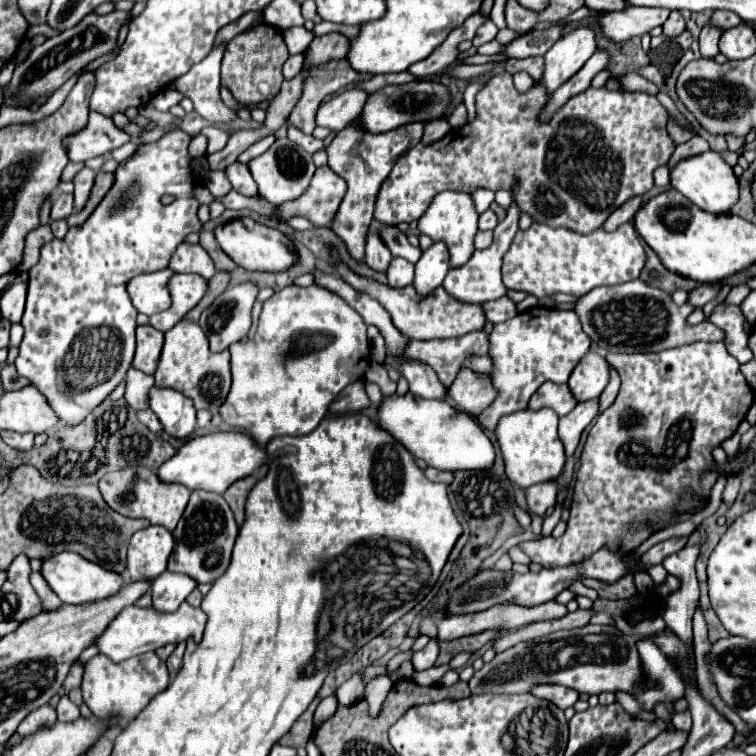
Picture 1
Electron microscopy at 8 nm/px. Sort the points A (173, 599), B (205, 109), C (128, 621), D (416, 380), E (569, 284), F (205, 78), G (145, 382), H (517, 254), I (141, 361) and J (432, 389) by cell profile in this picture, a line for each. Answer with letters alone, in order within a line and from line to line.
A
B F
C
D J
E H
G
I

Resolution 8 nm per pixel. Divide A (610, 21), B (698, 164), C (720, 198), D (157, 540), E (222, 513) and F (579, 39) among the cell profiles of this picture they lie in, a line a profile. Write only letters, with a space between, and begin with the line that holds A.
A
B C
D
E
F

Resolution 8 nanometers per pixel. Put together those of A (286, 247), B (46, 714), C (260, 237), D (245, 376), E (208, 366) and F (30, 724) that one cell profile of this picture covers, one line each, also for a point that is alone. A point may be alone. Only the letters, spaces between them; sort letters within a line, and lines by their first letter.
A C
B F
D
E

